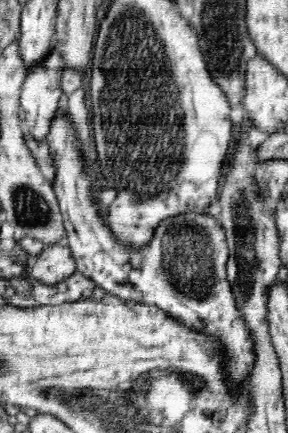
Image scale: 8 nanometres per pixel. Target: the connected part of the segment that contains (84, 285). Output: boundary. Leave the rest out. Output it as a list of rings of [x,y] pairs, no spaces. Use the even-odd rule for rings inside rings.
[[[77,268],[76,272],[67,280],[49,287],[55,287],[55,289],[49,291],[49,297],[55,299],[57,305],[74,303],[82,299],[95,299],[99,301],[99,299],[106,295],[102,287],[99,287],[93,280],[85,277]]]

